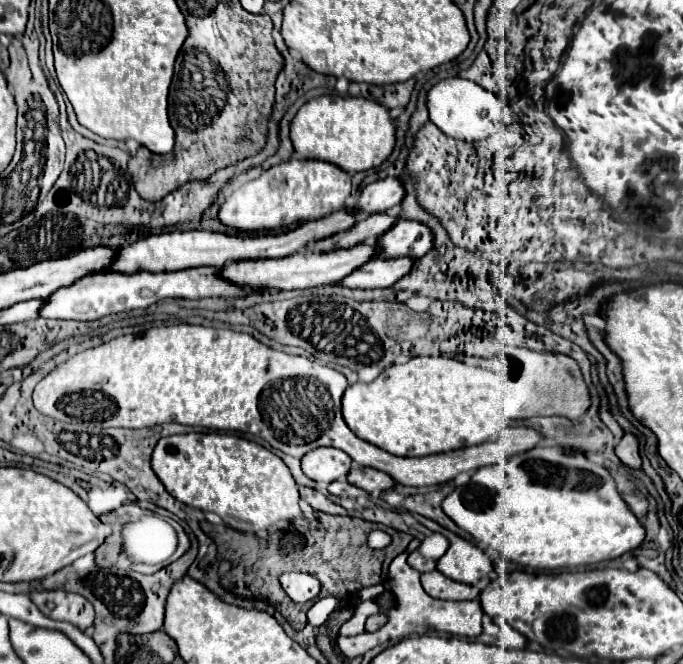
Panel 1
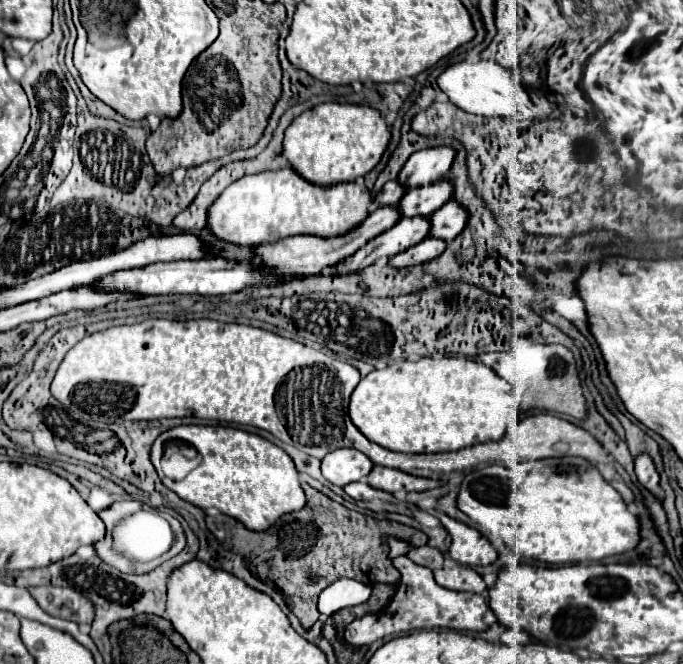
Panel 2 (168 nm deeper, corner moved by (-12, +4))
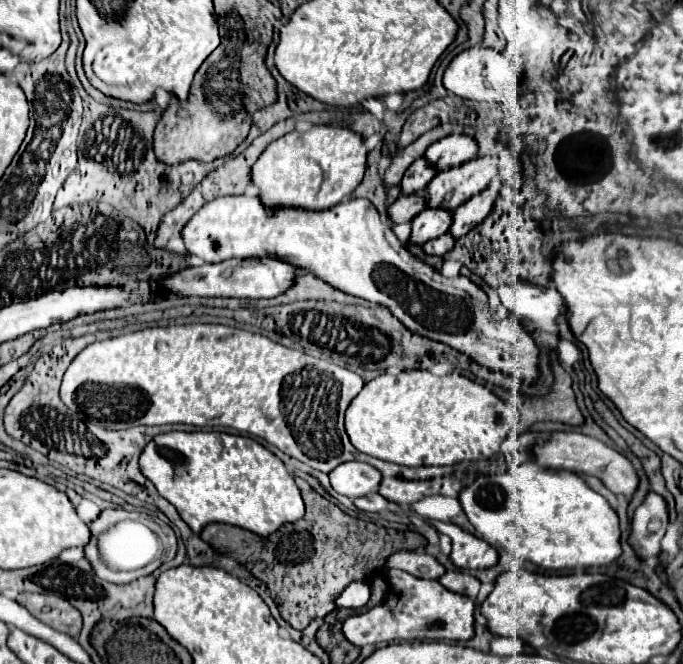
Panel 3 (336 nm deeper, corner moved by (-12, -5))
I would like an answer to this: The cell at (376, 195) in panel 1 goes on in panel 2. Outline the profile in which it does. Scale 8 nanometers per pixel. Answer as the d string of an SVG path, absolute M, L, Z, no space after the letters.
M448 145L416 151L402 167L398 181L408 189L438 181L450 173L454 157L456 157L456 149Z

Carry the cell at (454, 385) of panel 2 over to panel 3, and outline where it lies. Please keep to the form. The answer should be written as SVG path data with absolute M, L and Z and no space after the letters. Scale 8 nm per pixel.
M406 370L398 376L382 374L370 380L346 410L346 432L350 442L364 454L402 466L448 466L468 460L484 460L498 454L500 444L510 436L520 414L486 386L462 376L434 376L428 370Z

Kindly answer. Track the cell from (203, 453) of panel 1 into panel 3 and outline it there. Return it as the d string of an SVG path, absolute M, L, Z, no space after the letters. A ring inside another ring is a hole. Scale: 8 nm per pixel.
M226 432L158 434L144 448L140 470L154 482L160 496L176 506L182 519L196 534L200 534L206 524L224 522L258 536L270 536L282 524L296 522L304 516L300 490L284 462L252 438ZM164 448L166 452L182 454L186 458L186 474L178 476L176 466L164 456Z

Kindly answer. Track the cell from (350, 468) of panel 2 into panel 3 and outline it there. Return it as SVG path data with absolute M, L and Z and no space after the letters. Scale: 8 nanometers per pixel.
M344 462L336 466L330 474L330 484L338 494L344 494L348 498L366 496L370 492L378 490L380 484L380 472L364 462Z

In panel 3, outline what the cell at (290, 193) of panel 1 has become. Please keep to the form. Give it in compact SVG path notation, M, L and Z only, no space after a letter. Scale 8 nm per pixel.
M222 196L208 202L204 208L192 216L192 222L184 226L184 244L186 250L194 256L200 256L206 262L222 262L228 258L280 258L292 262L306 272L314 272L318 278L326 280L328 284L336 286L338 290L360 296L368 302L382 304L404 322L412 332L444 342L482 366L492 370L504 370L516 380L534 380L538 376L536 362L538 350L532 336L520 324L516 316L498 320L496 314L490 310L488 296L468 278L444 278L440 272L410 256L406 246L392 234L392 226L386 218L378 214L378 210L366 198L352 198L344 200L328 210L304 210L292 206L276 206L268 210L260 196Z

